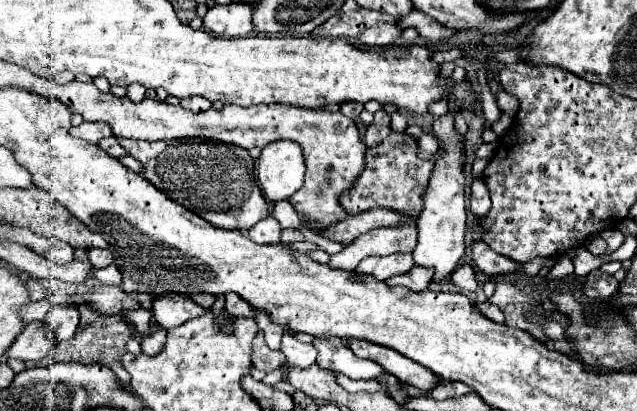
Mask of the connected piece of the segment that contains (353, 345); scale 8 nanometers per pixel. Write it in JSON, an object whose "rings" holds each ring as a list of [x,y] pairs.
{"rings":[[[352,339],[352,341],[348,341],[348,345],[358,357],[372,359],[372,361],[380,363],[386,373],[392,373],[400,381],[410,383],[412,387],[424,391],[426,395],[430,395],[438,385],[444,383],[432,371],[428,371],[424,365],[414,363],[412,359],[404,357],[402,353],[398,353],[390,347],[368,343],[368,341],[362,341],[362,339]]]}

